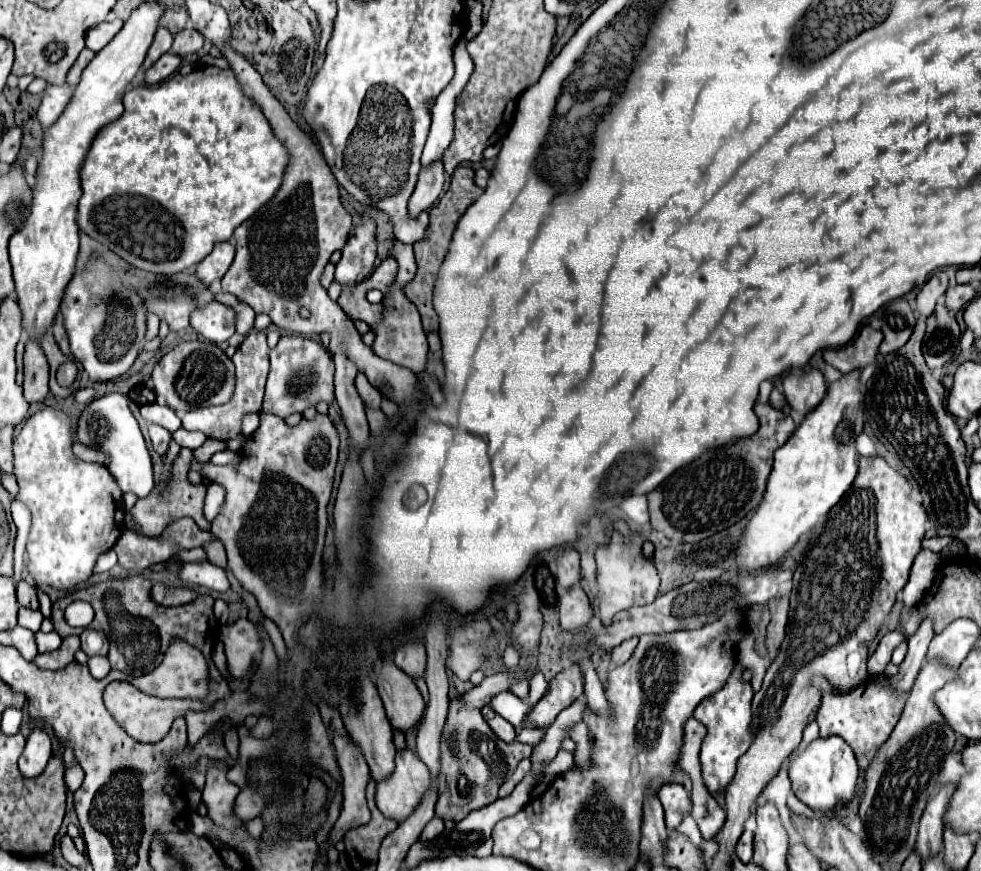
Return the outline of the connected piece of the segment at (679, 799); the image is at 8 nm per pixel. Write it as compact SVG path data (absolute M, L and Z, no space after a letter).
M665 783L659 789L659 801L663 803L663 809L665 809L667 829L675 829L683 821L689 809L689 803L691 803L689 793L679 783Z

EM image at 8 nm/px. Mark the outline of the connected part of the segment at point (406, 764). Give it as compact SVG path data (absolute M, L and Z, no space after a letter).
M403 749L397 753L395 771L377 785L375 793L377 807L385 817L403 821L413 813L427 785L429 785L427 765L419 761L415 751Z

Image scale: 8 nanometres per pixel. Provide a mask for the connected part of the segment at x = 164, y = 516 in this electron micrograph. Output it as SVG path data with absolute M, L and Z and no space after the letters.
M181 449L179 457L175 459L173 463L173 475L167 483L167 487L163 489L163 493L151 493L143 499L139 499L129 513L131 521L135 523L137 527L137 533L139 535L145 535L145 537L159 537L159 533L163 533L163 529L167 527L167 521L175 521L175 517L191 517L195 519L195 523L201 527L201 529L209 529L211 523L203 517L203 505L205 505L205 495L207 495L207 487L203 483L199 485L193 485L189 479L187 479L187 473L189 473L189 465L193 461L193 451L189 449Z

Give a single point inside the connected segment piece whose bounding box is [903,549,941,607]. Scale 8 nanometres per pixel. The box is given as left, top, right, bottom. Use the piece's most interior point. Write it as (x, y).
(925, 567)

